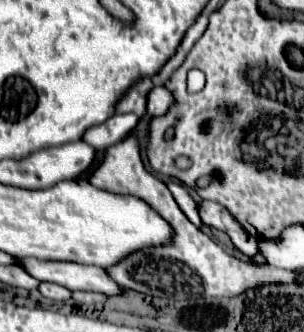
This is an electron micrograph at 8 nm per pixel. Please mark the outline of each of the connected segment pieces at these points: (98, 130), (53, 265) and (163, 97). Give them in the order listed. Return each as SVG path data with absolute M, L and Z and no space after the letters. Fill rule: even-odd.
M130 112L116 114L116 116L112 116L112 120L108 120L104 124L96 124L96 128L88 128L88 132L84 132L84 142L96 150L108 148L112 144L122 142L136 124L138 124L138 116L134 116Z
M18 260L18 264L40 282L54 282L68 290L102 292L106 296L120 294L122 288L108 278L102 268L84 266L74 262L52 262L52 260Z
M154 86L146 96L146 110L150 116L162 116L172 104L172 94L162 86Z

